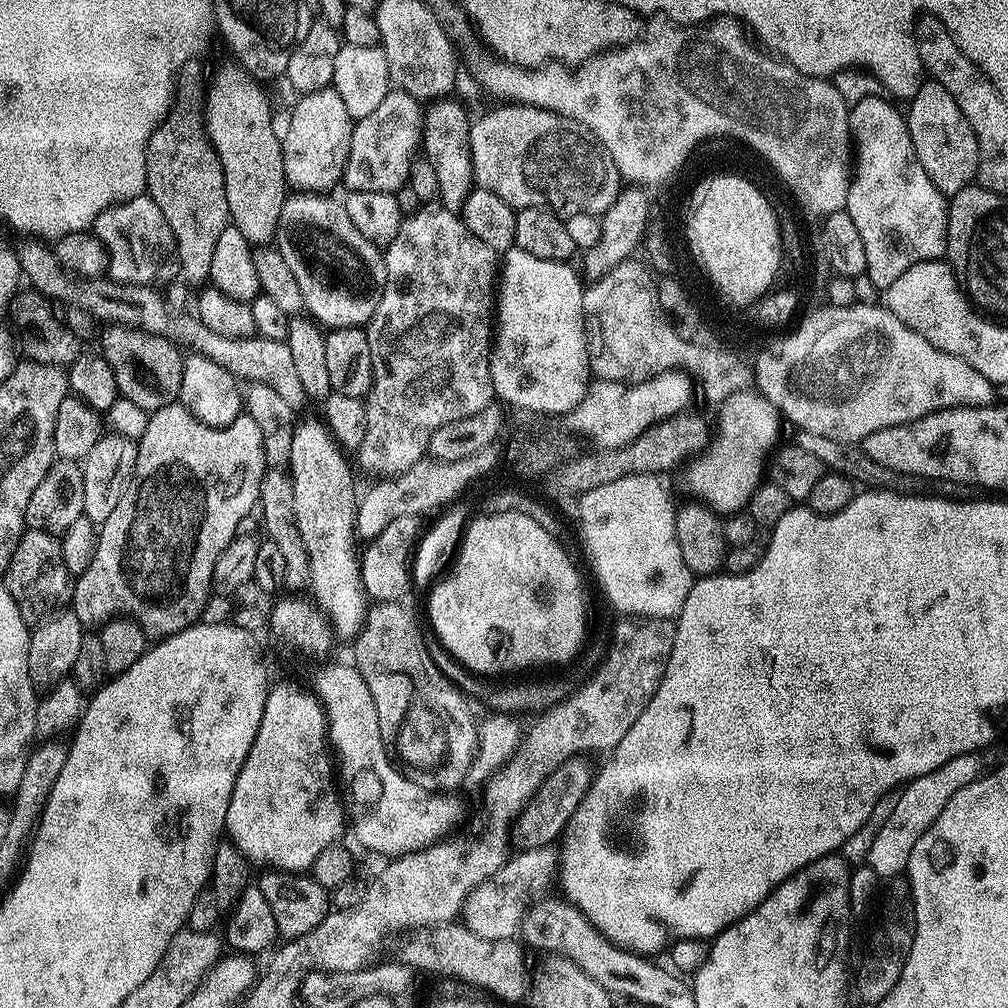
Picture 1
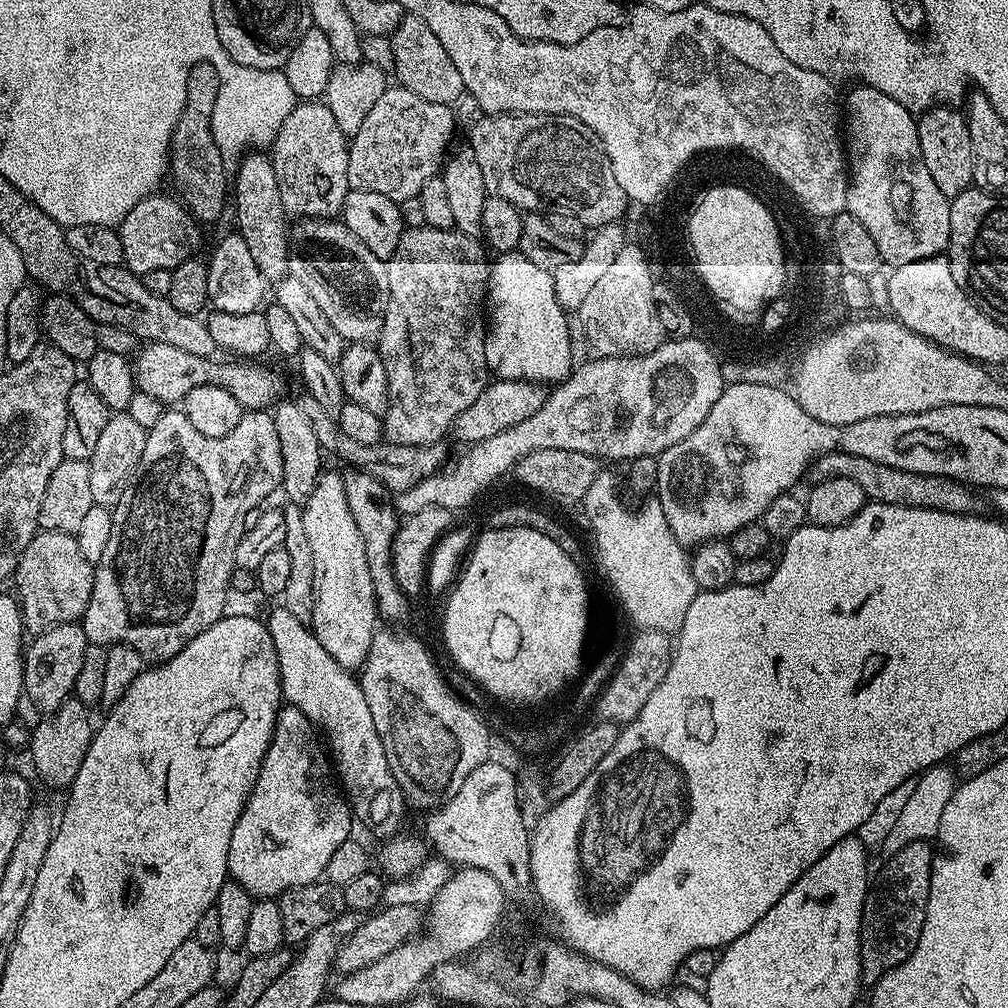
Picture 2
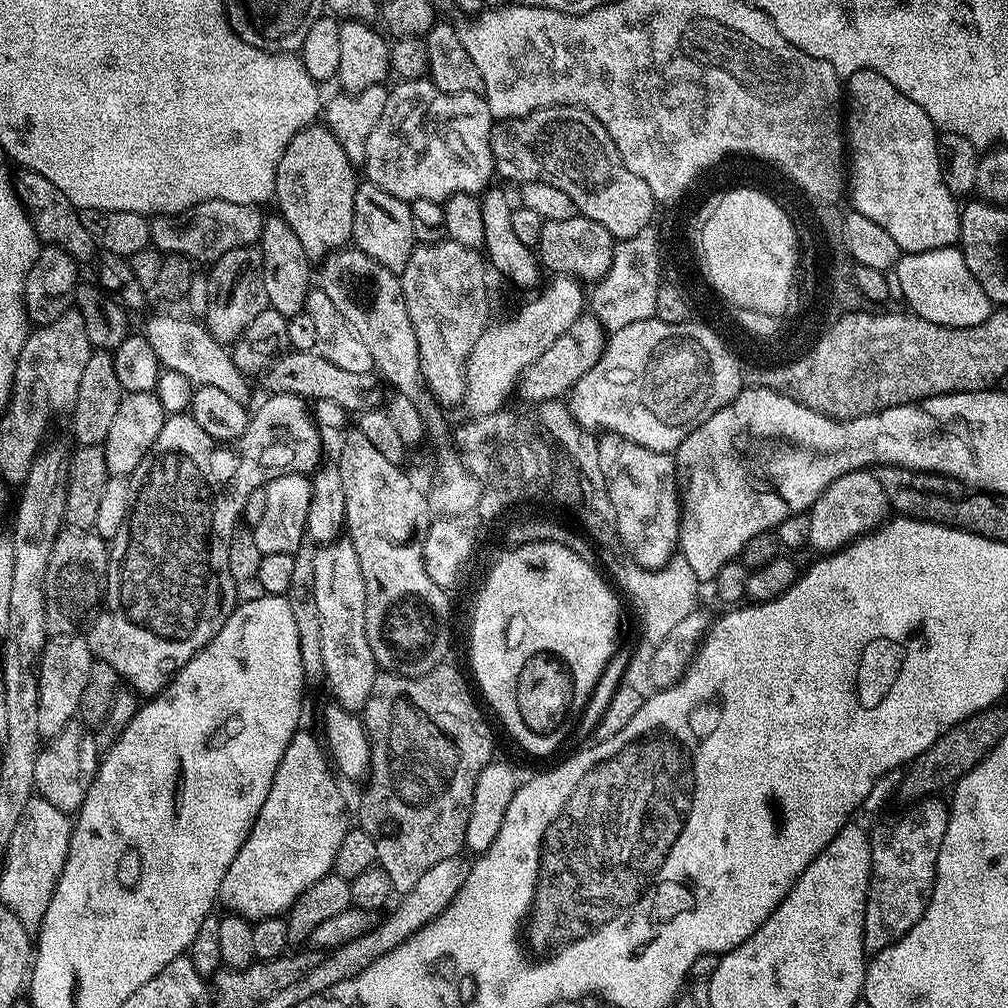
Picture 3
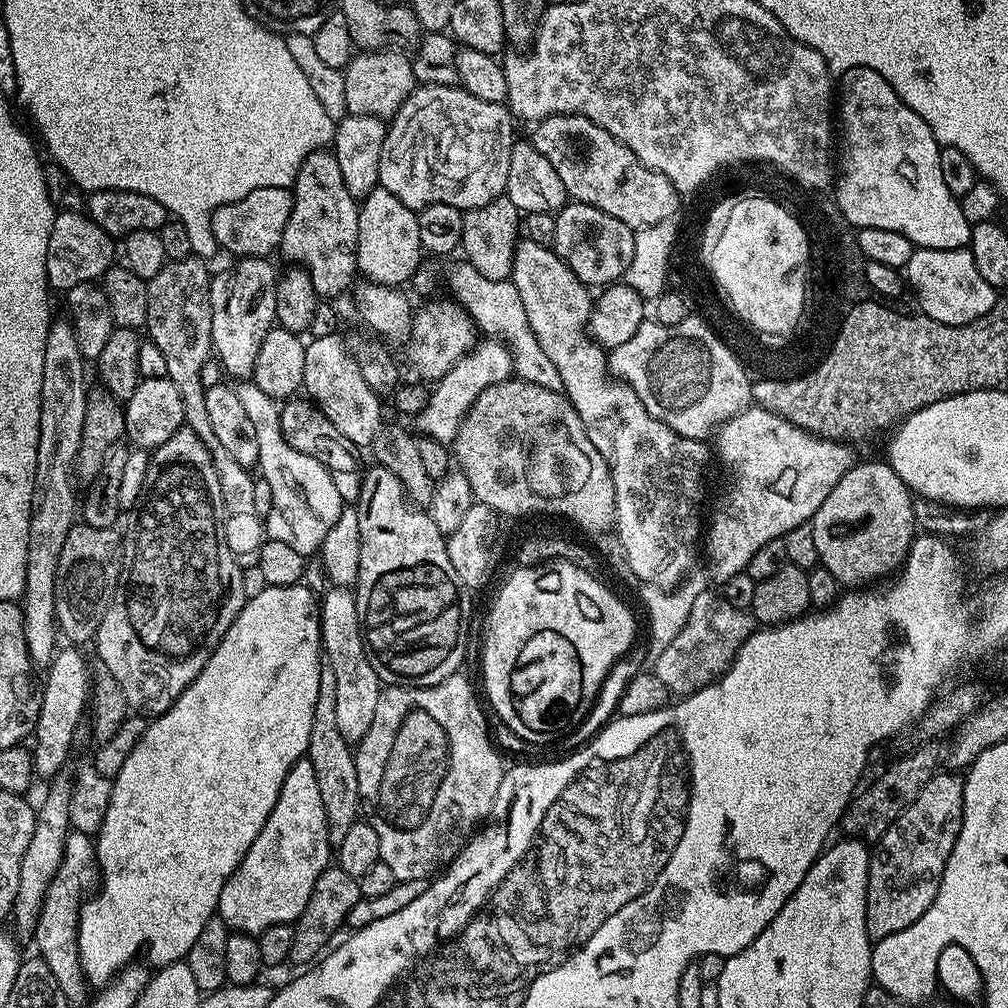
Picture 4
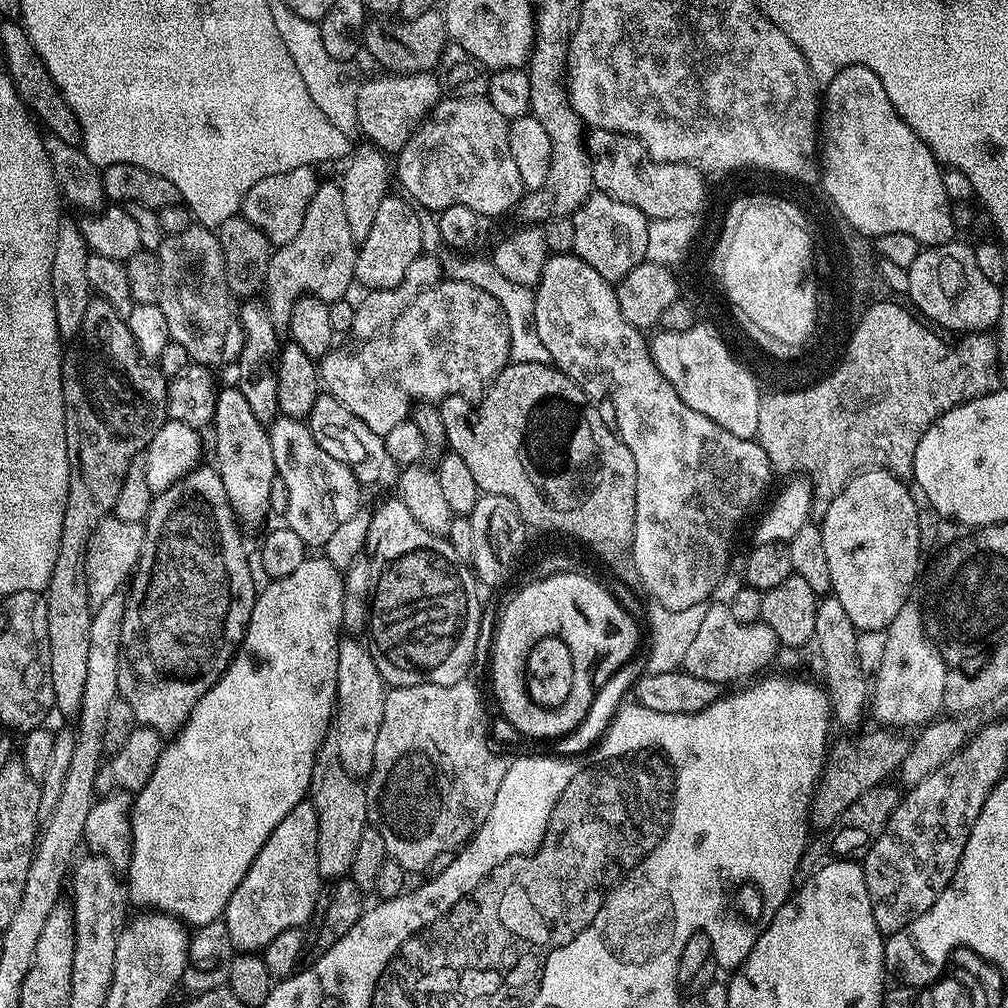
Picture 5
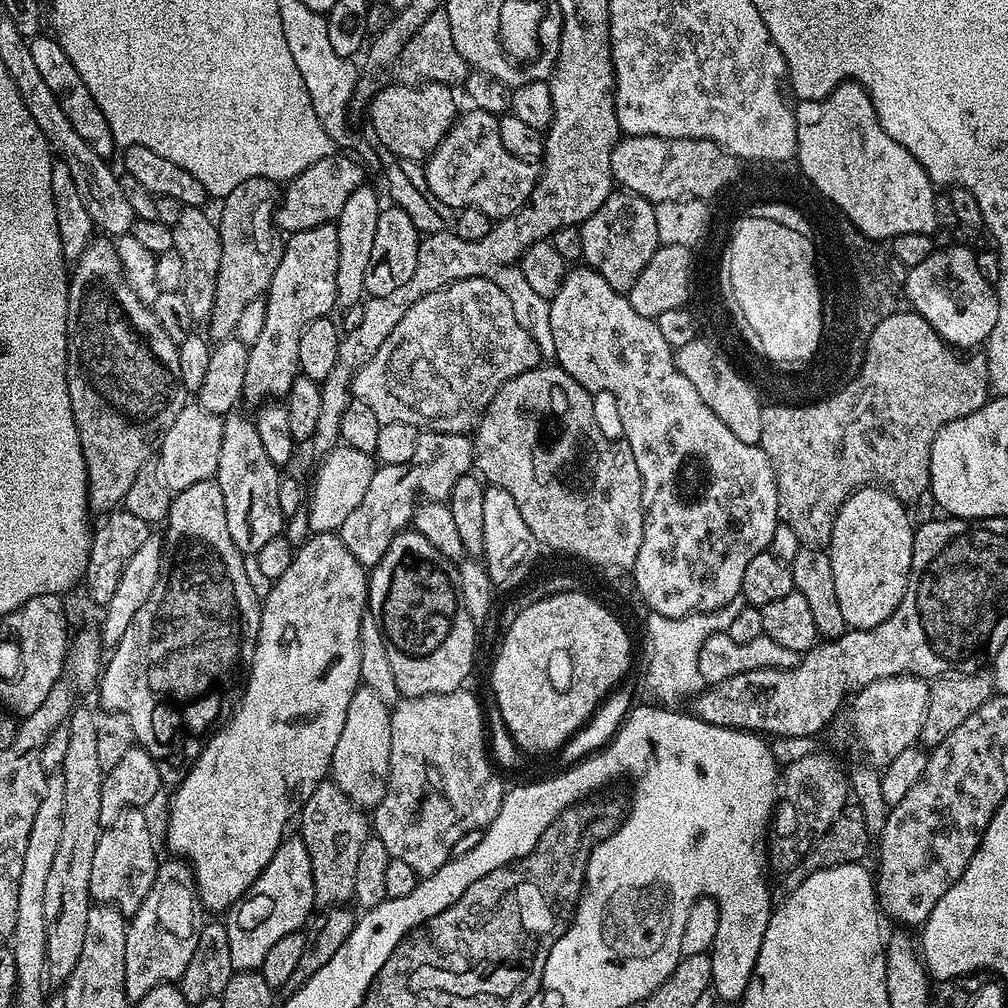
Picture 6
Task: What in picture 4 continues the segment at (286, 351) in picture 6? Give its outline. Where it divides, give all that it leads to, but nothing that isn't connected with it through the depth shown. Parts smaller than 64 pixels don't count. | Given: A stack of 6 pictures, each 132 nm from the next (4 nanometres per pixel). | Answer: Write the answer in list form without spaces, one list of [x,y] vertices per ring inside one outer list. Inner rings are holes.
[[[321,150],[310,154],[302,162],[295,182],[291,186],[292,209],[290,220],[286,222],[286,230],[282,234],[279,255],[284,255],[288,262],[306,269],[310,274],[310,282],[314,282],[317,297],[332,298],[340,296],[351,289],[354,284],[352,275],[357,275],[356,267],[356,235],[358,234],[358,202],[346,190],[346,182],[342,182],[342,170],[338,170],[338,162],[331,151]]]

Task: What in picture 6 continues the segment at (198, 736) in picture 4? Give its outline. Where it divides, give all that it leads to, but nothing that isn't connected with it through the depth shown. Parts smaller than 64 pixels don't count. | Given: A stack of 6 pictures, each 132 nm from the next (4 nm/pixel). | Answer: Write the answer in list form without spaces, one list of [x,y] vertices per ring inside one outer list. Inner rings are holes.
[[[317,532],[309,535],[308,539],[295,549],[286,574],[272,581],[272,589],[262,600],[256,649],[252,651],[250,667],[247,669],[247,672],[249,671],[248,685],[245,686],[241,696],[239,693],[238,703],[231,713],[232,721],[228,725],[225,723],[223,727],[213,731],[207,737],[206,743],[201,747],[200,757],[191,761],[180,783],[175,785],[173,792],[176,793],[173,794],[172,805],[168,808],[168,848],[172,851],[169,853],[190,862],[192,874],[196,877],[196,895],[199,896],[201,905],[207,911],[209,908],[212,912],[221,911],[220,913],[223,913],[226,906],[231,905],[234,898],[241,895],[243,889],[249,888],[258,878],[258,874],[262,874],[262,870],[266,870],[281,840],[285,839],[284,827],[287,826],[288,819],[291,816],[293,819],[294,814],[299,813],[306,798],[310,798],[310,794],[314,794],[316,787],[329,775],[334,746],[338,746],[342,726],[346,726],[350,698],[354,698],[357,688],[362,684],[360,679],[360,627],[368,608],[368,577],[369,573],[364,565],[358,562],[358,558],[354,558],[354,554],[350,554],[350,550],[346,550],[346,546],[340,541],[336,532]]]

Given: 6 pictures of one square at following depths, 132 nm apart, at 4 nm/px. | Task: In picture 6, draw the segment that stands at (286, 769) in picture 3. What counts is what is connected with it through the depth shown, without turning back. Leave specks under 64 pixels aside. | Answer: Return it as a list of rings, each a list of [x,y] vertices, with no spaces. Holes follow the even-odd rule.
[[[299,834],[289,835],[281,840],[266,870],[262,870],[256,881],[243,889],[239,899],[227,909],[226,927],[233,969],[260,969],[274,942],[286,938],[286,934],[301,931],[309,923],[316,907],[314,874],[310,870],[310,854],[306,854],[306,842]]]

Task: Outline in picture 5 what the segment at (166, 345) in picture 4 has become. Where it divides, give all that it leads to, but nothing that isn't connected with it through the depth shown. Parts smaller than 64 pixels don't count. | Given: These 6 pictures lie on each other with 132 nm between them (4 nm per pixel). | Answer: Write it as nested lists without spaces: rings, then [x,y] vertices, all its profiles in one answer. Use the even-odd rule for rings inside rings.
[[[190,224],[177,235],[163,237],[156,250],[159,262],[157,304],[166,318],[169,339],[186,350],[189,359],[209,366],[220,358],[224,335],[232,323],[232,302],[225,278],[224,251],[213,229]]]

